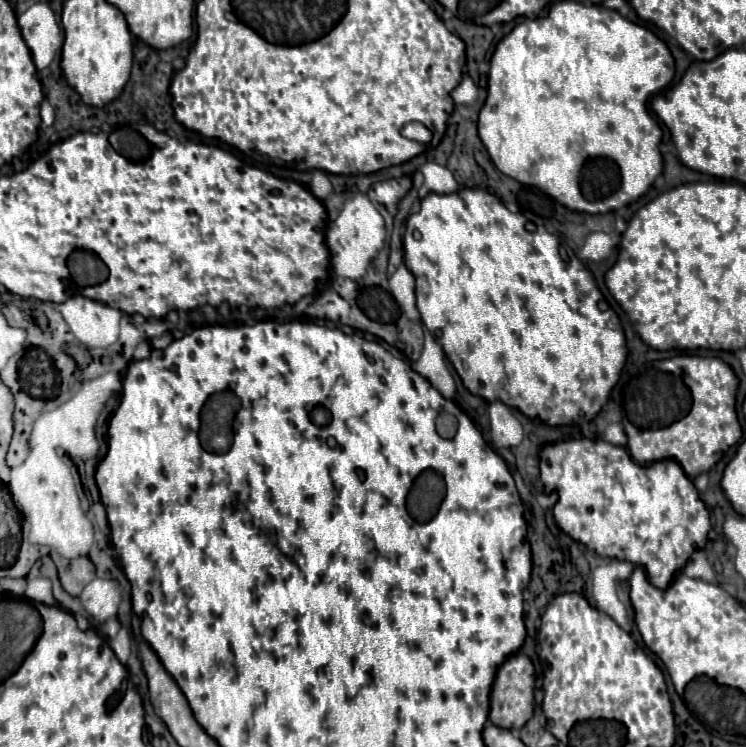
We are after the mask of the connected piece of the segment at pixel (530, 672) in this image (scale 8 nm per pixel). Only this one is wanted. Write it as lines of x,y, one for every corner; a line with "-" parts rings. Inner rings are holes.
516,654
508,658
494,680
492,694
490,694
490,722
508,728
508,730
520,730
534,714
534,664
528,656

